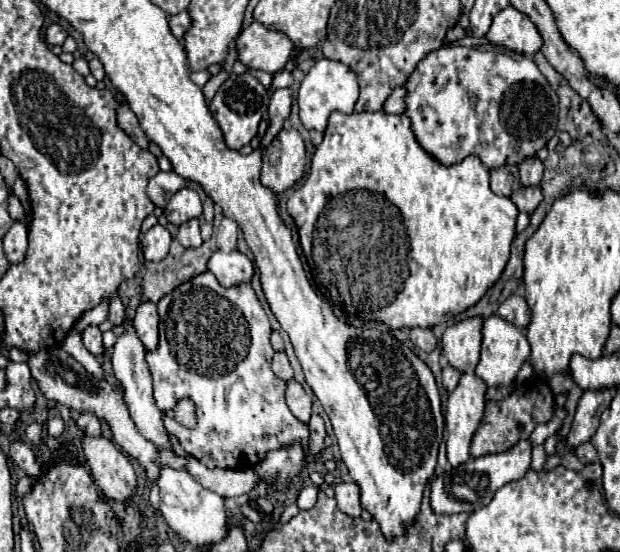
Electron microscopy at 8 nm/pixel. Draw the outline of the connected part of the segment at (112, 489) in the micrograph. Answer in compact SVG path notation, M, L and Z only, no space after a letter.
M87 434L81 438L81 450L101 492L113 500L129 500L137 480L131 462L121 454L121 450L105 436Z

